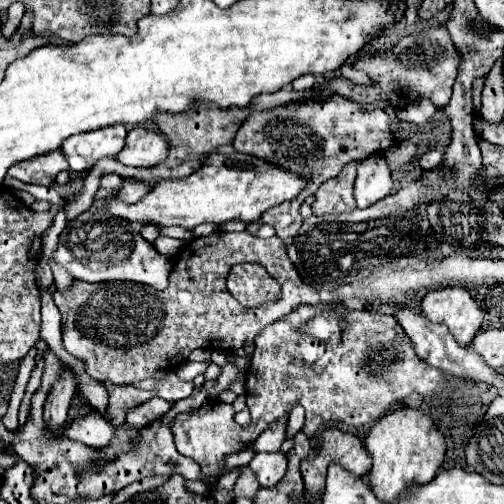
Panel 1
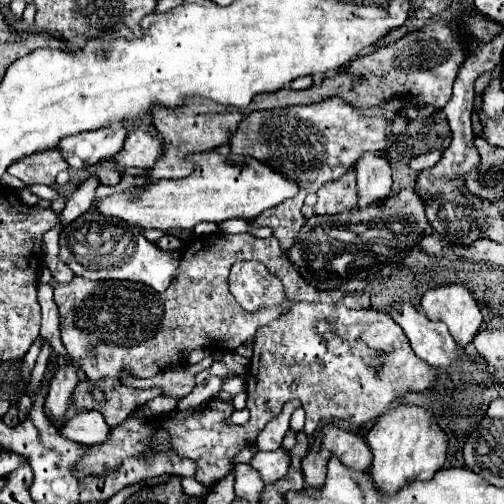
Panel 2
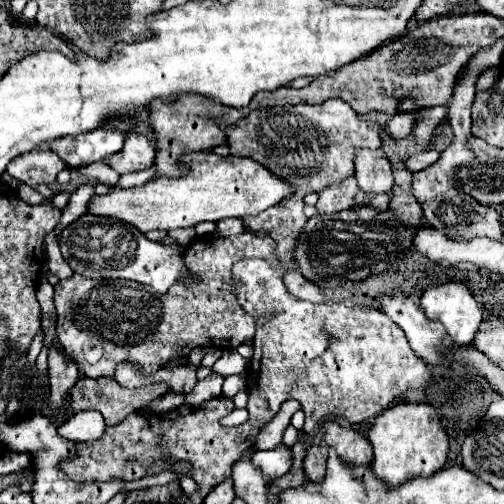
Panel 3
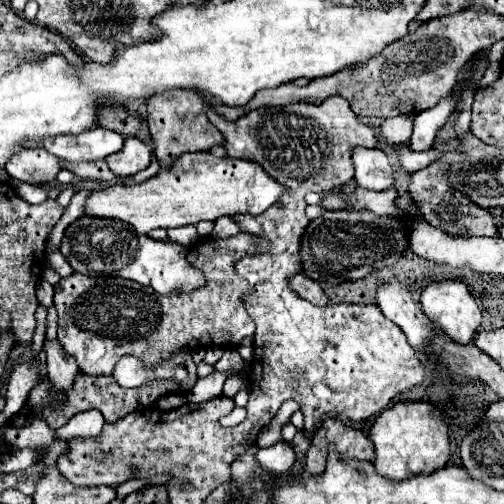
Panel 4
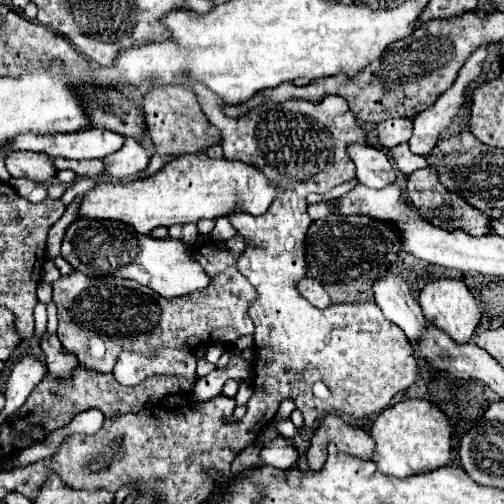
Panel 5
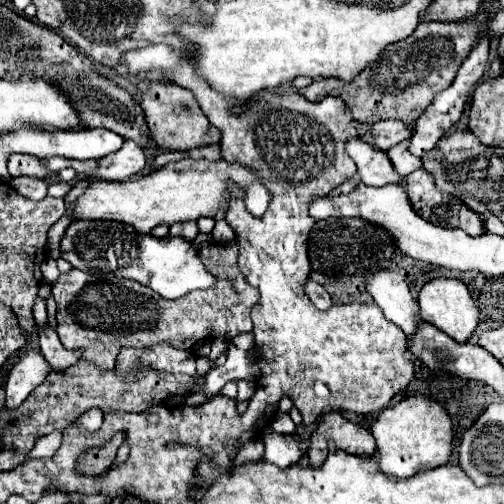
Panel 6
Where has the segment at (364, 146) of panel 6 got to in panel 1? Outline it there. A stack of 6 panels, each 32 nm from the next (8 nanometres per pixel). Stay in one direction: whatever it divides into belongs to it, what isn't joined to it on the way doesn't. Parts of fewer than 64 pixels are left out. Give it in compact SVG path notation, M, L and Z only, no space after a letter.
M380 154L360 162L354 182L354 198L358 208L368 208L376 200L382 200L392 192L392 178L388 166L380 160Z

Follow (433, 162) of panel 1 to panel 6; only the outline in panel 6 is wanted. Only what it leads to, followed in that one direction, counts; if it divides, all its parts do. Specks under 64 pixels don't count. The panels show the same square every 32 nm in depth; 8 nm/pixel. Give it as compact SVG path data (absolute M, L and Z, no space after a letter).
M400 142L400 144L396 144L394 148L390 148L390 150L388 150L388 156L390 156L396 172L398 172L402 178L406 178L406 176L412 174L414 170L422 168L422 158L418 158L418 156L414 156L414 154L408 152L408 142Z

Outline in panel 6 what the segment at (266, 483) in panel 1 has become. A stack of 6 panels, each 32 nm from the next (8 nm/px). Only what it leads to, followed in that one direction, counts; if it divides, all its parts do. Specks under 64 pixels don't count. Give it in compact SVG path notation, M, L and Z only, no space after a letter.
M266 432L264 434L264 456L262 460L278 466L278 468L288 468L292 464L296 464L302 456L300 444L294 436L286 436L286 434L278 434L278 432Z

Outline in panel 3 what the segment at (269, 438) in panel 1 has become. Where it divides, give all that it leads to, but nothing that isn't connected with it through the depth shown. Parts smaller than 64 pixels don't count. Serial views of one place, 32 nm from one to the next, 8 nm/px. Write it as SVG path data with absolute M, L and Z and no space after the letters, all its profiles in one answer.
M296 400L284 402L280 412L260 430L258 440L256 440L256 450L272 450L274 446L280 446L284 430L288 428L290 418L298 408L300 408L300 402L296 402Z

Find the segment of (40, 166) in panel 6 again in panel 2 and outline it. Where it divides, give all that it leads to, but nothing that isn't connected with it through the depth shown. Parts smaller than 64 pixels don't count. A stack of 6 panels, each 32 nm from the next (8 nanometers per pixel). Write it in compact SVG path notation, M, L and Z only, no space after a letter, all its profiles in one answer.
M52 150L38 152L36 156L32 156L32 160L20 160L20 164L12 164L12 168L8 168L8 174L20 178L26 186L30 184L52 186L60 170L68 170L68 162L60 156L58 150Z

